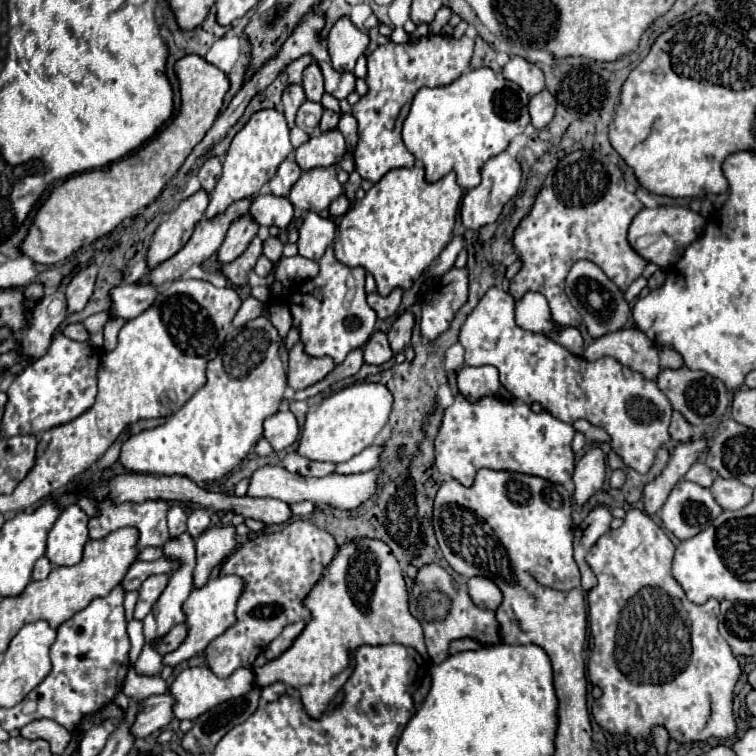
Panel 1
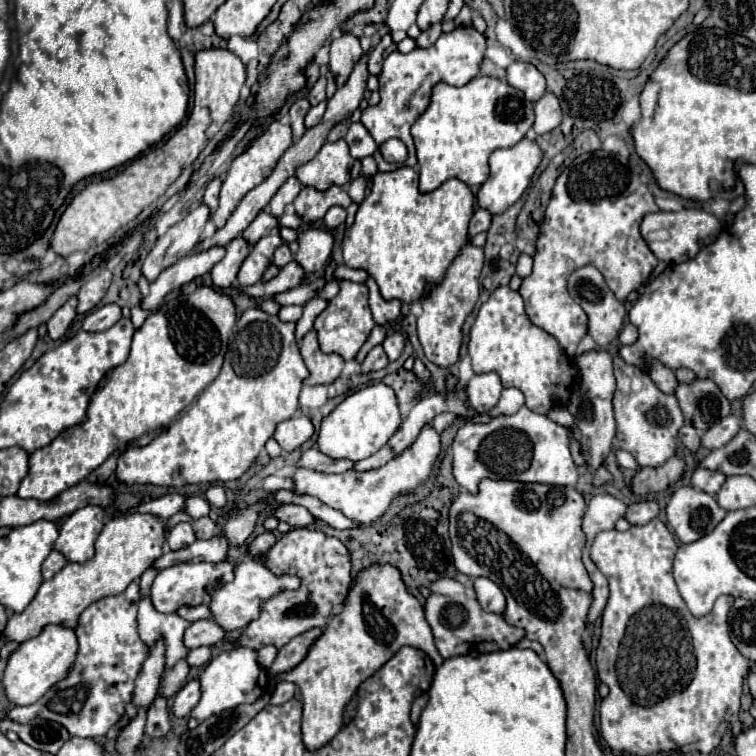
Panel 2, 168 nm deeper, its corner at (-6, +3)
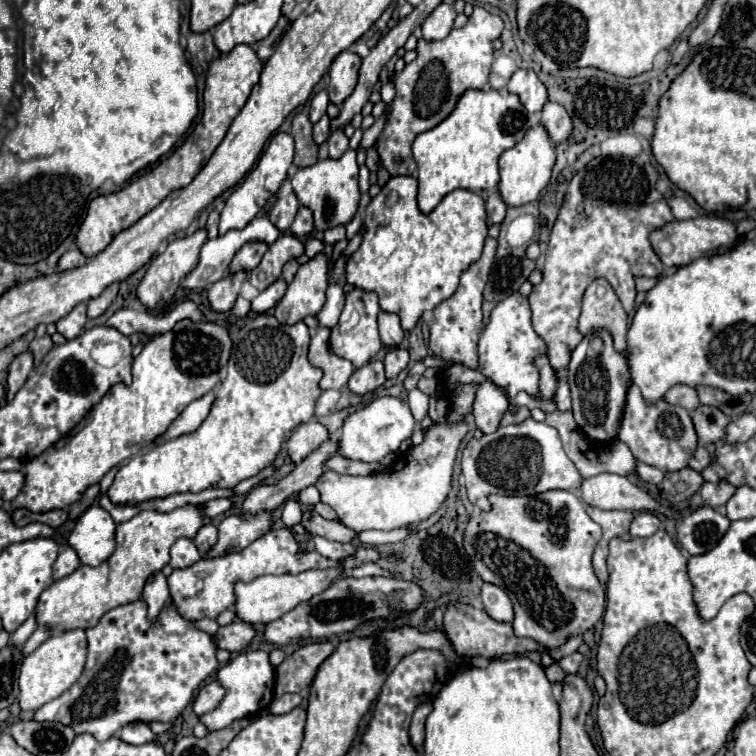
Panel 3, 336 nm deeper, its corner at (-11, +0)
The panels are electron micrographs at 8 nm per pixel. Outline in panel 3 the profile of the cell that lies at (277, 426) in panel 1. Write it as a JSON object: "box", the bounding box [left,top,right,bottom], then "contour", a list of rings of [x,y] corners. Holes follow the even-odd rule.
{"box":[288,421,328,465],"contour":[[[308,421],[292,431],[288,439],[288,455],[298,465],[302,459],[306,459],[316,447],[320,447],[328,439],[328,431],[318,421]]]}

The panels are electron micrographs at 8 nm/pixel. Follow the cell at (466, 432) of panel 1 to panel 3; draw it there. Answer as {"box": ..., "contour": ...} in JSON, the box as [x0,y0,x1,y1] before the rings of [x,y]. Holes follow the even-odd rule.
{"box":[462,419,580,511],"contour":[[[534,419],[524,421],[524,425],[508,425],[500,427],[496,433],[484,435],[482,439],[472,439],[464,453],[462,453],[462,475],[464,475],[464,485],[468,489],[468,499],[478,505],[482,511],[490,509],[488,497],[492,493],[498,495],[538,495],[550,489],[566,489],[566,491],[578,491],[580,487],[580,473],[574,467],[574,463],[568,459],[568,455],[562,449],[560,435],[554,427],[546,423],[538,423]]]}

